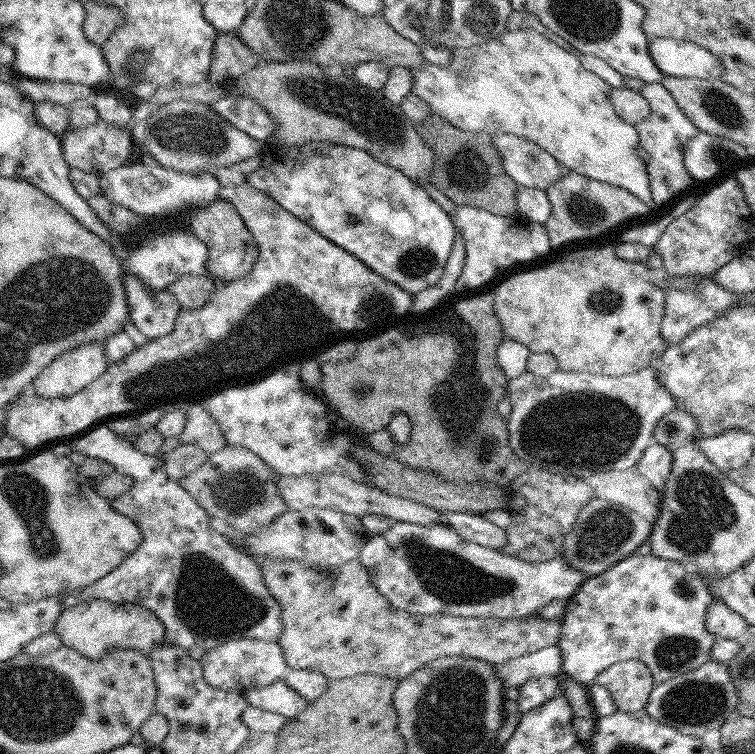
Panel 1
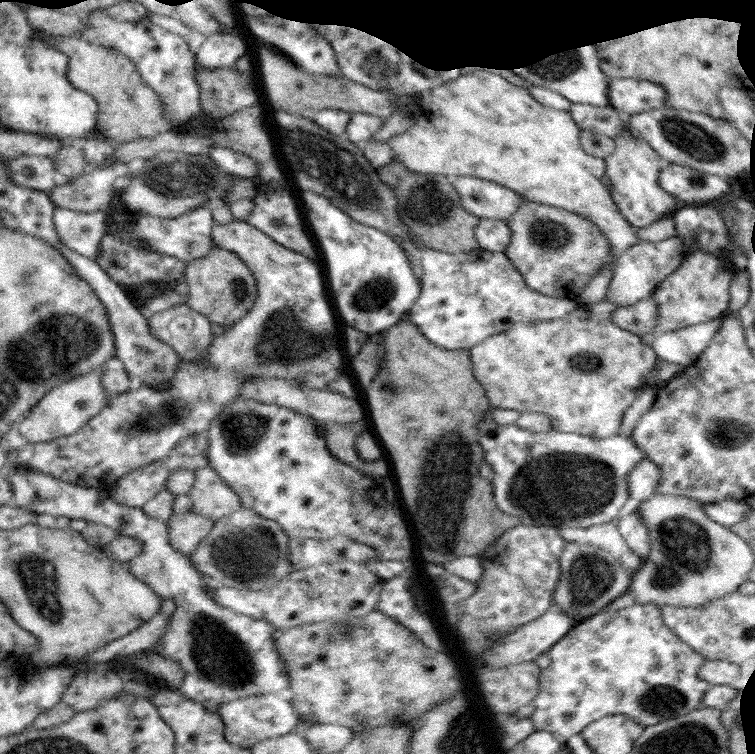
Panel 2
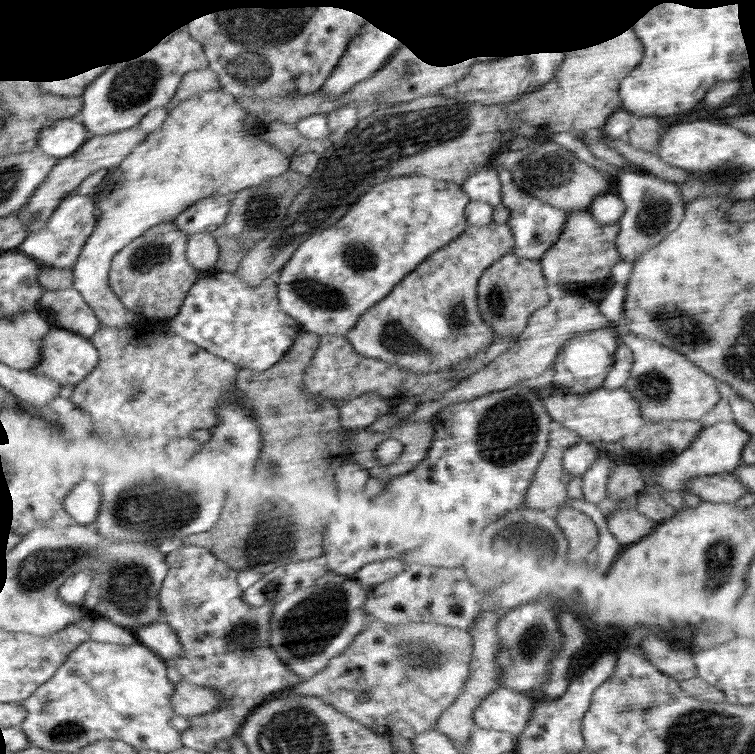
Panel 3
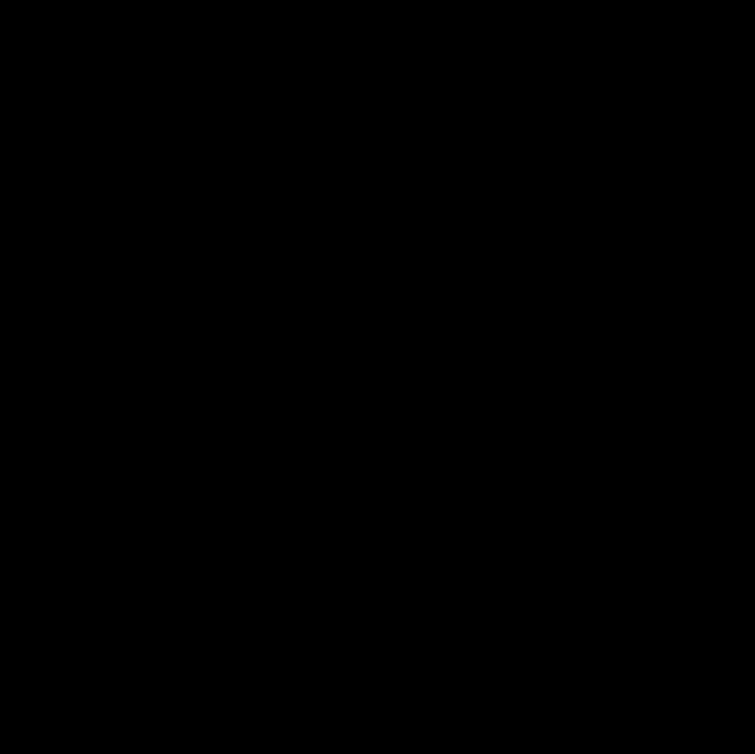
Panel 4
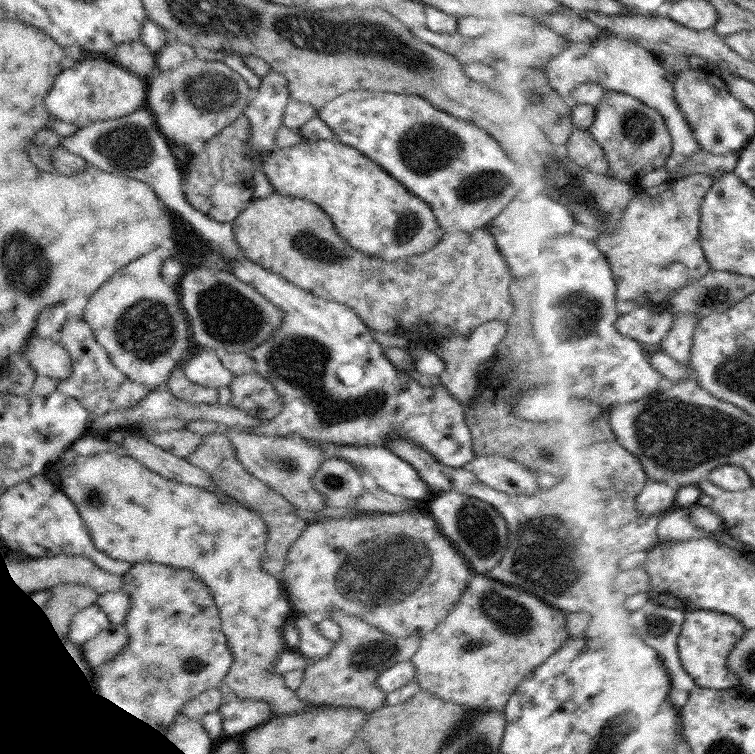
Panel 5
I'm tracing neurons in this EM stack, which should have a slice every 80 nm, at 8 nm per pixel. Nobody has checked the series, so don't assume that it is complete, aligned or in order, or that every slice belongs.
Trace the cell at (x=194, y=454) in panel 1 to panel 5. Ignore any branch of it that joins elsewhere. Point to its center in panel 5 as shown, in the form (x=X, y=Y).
(x=217, y=455)

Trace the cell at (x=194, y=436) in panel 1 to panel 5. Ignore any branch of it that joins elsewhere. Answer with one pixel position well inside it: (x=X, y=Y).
(x=252, y=393)

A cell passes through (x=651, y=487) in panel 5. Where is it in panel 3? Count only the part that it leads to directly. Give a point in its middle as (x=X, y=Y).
(x=159, y=638)

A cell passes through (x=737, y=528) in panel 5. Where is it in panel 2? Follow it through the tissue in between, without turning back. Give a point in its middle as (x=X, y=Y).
(x=732, y=629)

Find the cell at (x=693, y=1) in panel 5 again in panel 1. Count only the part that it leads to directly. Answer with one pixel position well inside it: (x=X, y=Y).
(x=673, y=58)

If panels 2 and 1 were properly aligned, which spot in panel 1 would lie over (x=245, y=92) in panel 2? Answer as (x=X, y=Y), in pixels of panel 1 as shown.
(x=249, y=48)

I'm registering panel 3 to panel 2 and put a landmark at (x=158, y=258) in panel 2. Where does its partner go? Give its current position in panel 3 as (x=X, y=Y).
(x=571, y=249)

